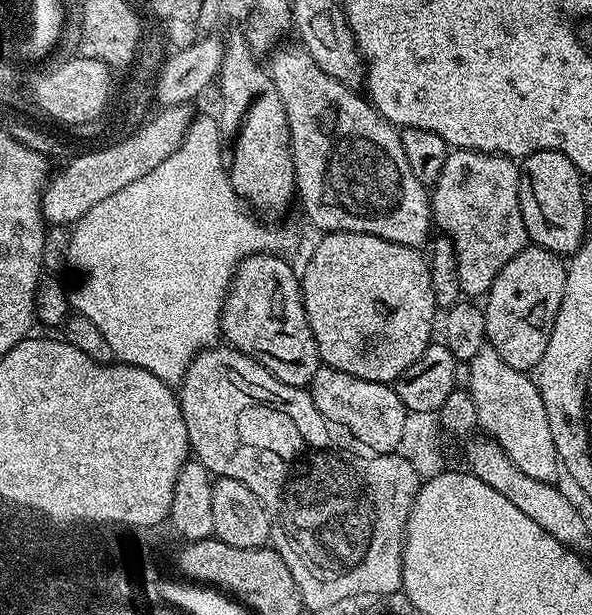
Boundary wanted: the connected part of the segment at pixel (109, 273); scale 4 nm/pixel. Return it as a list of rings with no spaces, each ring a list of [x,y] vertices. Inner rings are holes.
[[[214,114],[203,115],[200,119],[199,116],[192,118],[191,128],[185,133],[181,145],[176,151],[169,153],[169,157],[165,157],[165,161],[161,161],[161,165],[157,165],[153,173],[145,177],[137,177],[137,181],[133,181],[133,185],[125,185],[125,189],[117,189],[117,193],[105,197],[105,201],[100,201],[98,205],[93,205],[93,209],[89,209],[89,213],[85,213],[85,217],[81,217],[78,223],[74,224],[67,267],[79,274],[79,284],[76,285],[75,291],[73,287],[69,295],[72,308],[78,314],[89,317],[89,321],[93,321],[97,329],[101,329],[101,337],[105,337],[109,349],[113,349],[118,362],[145,369],[153,373],[153,377],[161,377],[161,381],[169,385],[178,385],[182,383],[192,357],[204,347],[212,346],[220,338],[219,318],[223,312],[227,290],[231,287],[231,278],[235,276],[239,262],[256,253],[287,253],[283,251],[291,247],[289,228],[279,227],[276,231],[270,231],[265,224],[258,221],[263,222],[248,210],[244,200],[239,198],[239,194],[232,189],[231,182],[227,179],[225,159],[221,154],[218,118]]]

